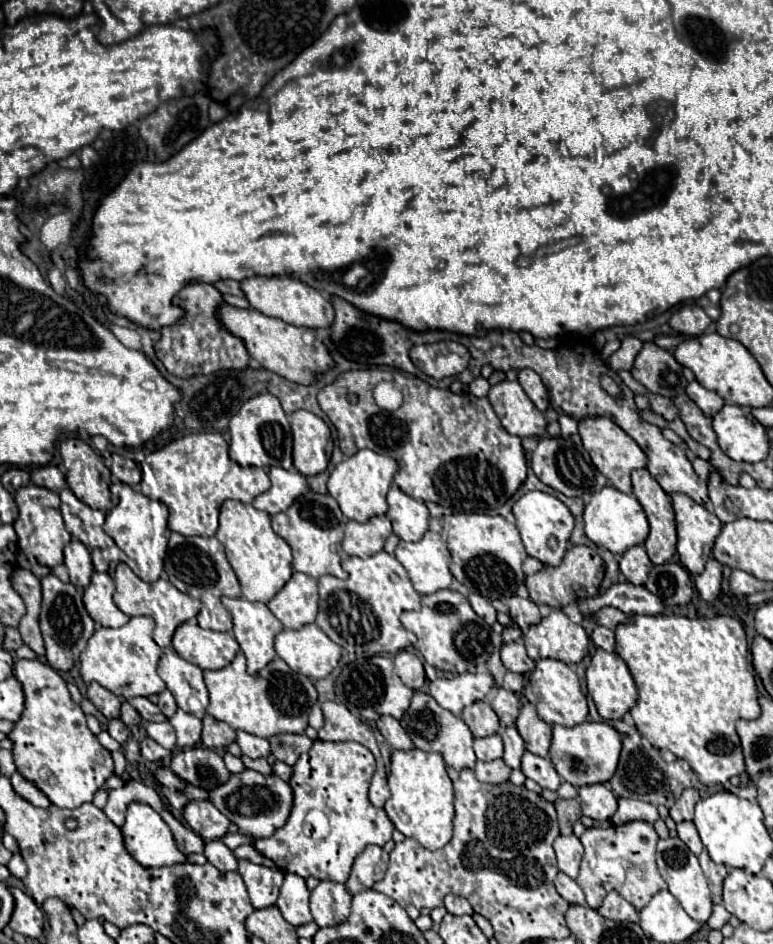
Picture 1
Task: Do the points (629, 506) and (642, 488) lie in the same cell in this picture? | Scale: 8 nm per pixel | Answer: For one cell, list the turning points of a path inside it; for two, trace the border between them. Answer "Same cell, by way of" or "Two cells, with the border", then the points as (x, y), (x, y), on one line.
Two cells, with the border (632, 494), (645, 510), (645, 515), (650, 525), (650, 533), (644, 544)

